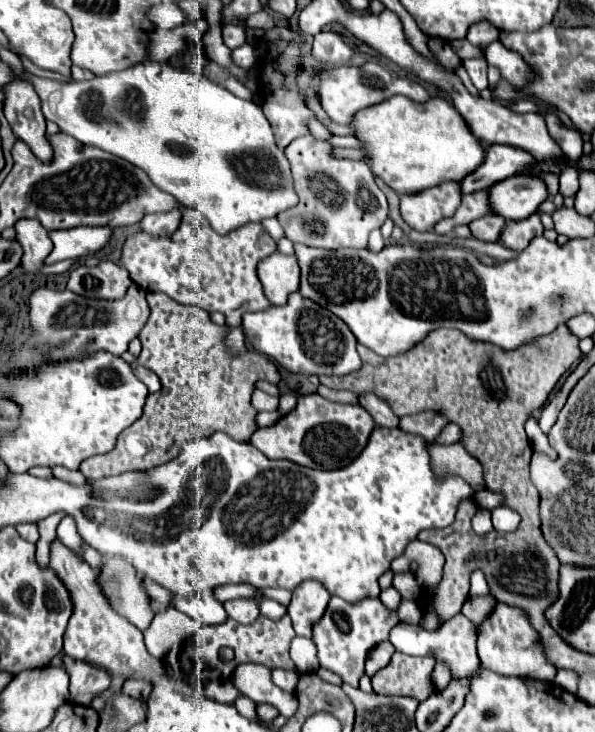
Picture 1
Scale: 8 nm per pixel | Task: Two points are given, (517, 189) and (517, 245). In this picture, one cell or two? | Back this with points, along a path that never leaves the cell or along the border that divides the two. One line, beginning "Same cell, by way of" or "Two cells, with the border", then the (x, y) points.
Two cells, with the border (506, 220), (521, 221), (521, 219), (526, 219), (531, 215), (538, 214)

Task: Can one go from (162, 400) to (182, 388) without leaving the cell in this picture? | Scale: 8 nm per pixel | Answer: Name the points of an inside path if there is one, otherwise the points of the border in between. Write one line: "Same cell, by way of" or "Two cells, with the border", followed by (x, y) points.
Same cell, by way of (173, 395)

